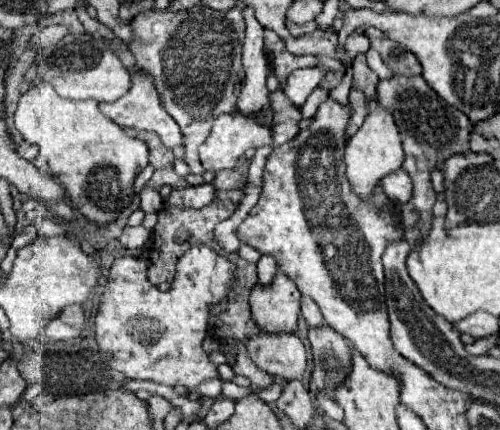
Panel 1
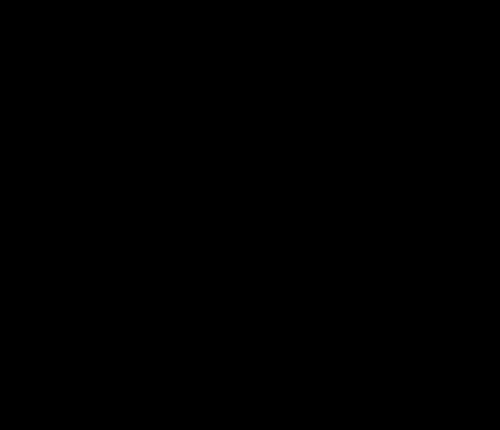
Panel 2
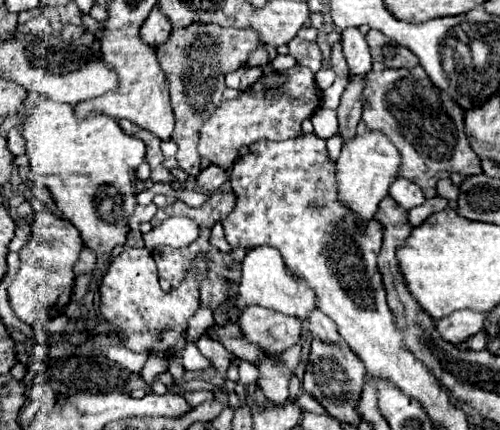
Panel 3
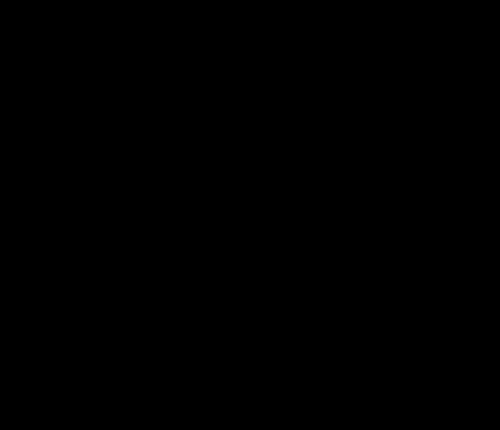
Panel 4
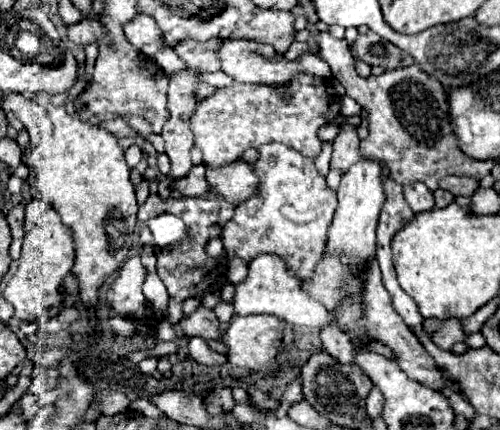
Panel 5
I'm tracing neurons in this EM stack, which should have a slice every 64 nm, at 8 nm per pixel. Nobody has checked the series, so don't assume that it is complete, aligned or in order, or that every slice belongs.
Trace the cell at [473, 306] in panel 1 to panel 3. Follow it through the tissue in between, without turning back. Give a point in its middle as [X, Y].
[453, 262]

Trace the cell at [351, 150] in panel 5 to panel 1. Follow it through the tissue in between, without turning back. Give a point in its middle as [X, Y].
[365, 80]

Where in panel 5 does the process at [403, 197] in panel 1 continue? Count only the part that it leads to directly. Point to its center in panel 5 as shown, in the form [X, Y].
[420, 198]

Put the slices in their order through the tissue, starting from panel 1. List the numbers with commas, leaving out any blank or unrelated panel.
1, 3, 5

